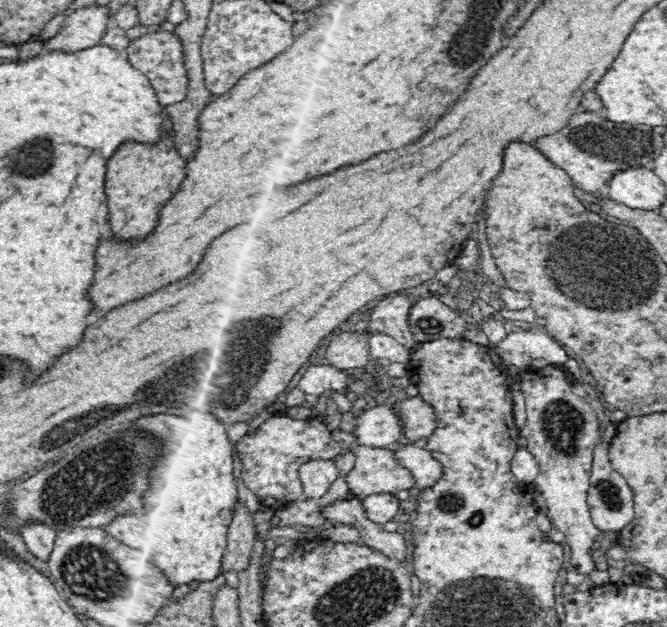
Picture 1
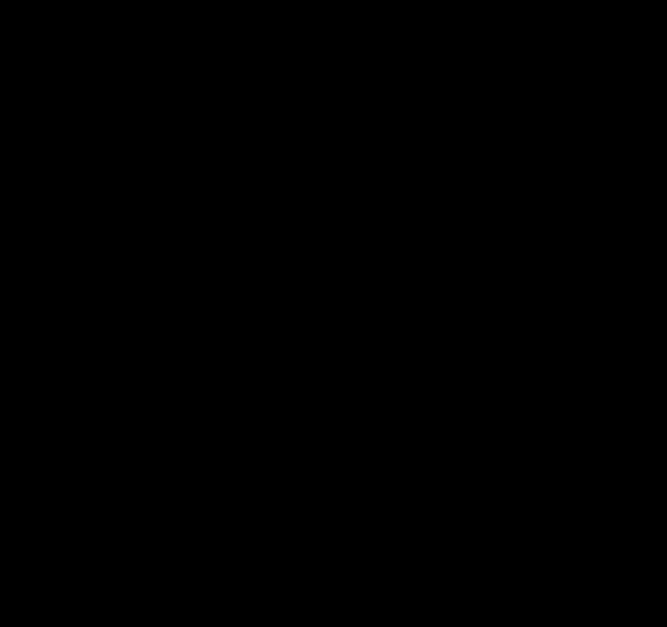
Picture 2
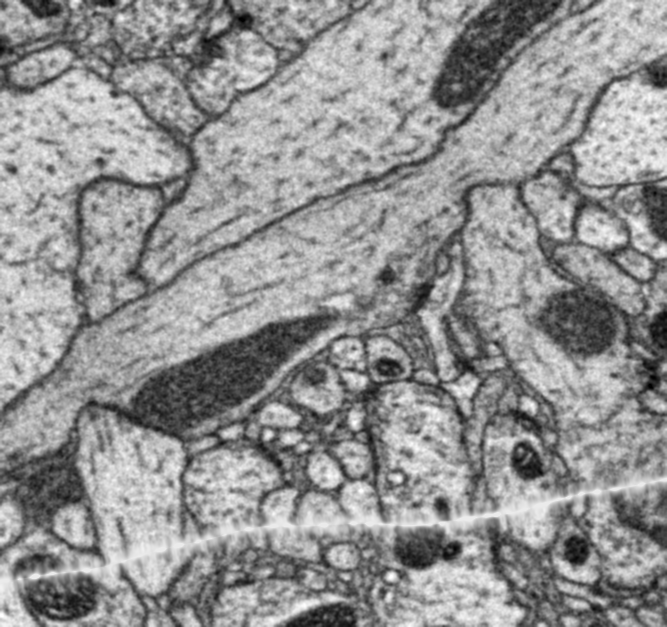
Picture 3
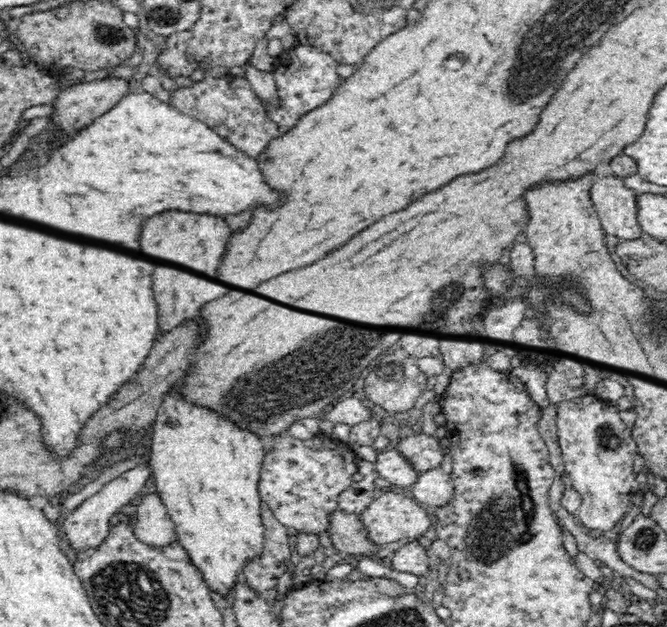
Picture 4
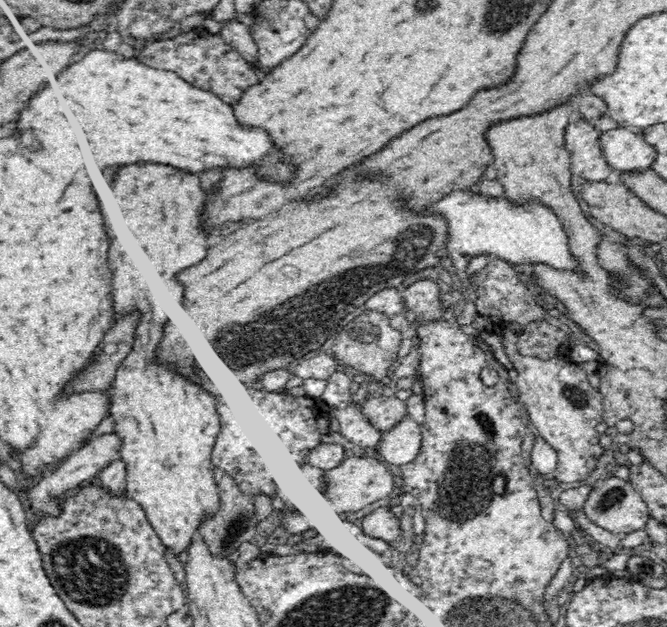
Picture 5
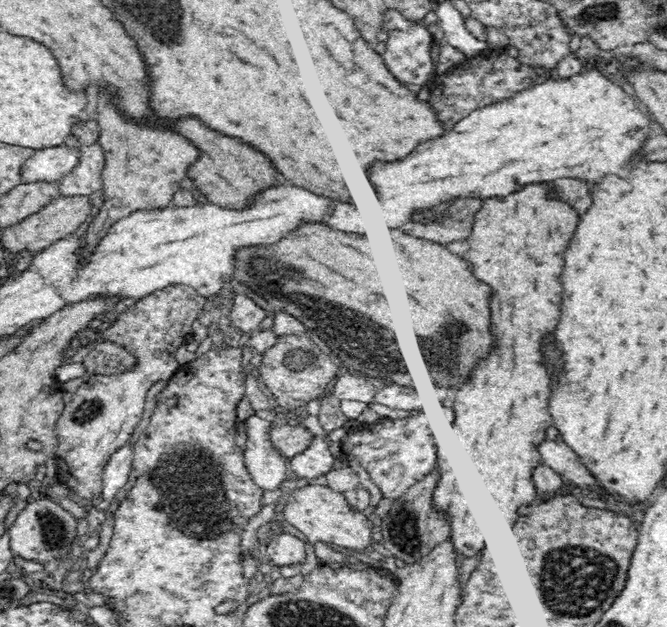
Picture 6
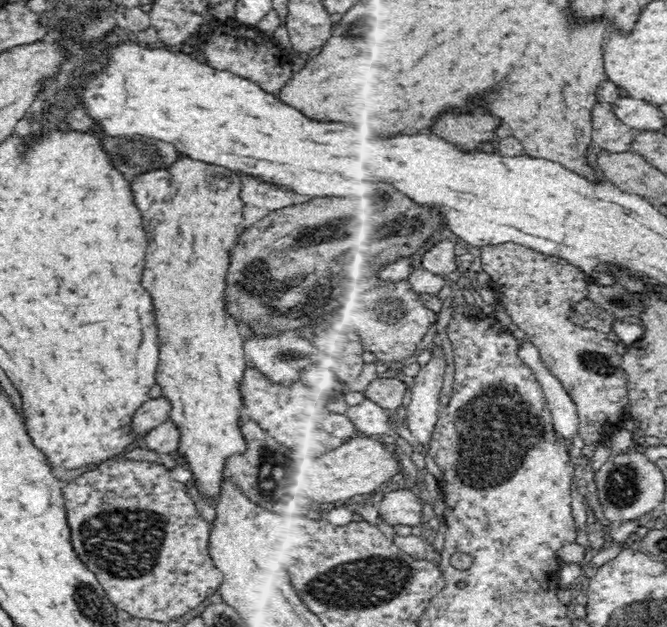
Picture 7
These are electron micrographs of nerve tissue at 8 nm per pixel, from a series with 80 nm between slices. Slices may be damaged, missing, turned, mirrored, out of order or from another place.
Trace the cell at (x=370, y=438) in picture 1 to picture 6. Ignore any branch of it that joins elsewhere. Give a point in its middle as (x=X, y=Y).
(x=314, y=464)

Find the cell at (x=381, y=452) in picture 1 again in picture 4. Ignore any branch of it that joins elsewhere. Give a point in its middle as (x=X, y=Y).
(x=395, y=516)

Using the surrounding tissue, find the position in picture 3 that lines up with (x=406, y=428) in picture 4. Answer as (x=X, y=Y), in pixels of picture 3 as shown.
(x=329, y=432)

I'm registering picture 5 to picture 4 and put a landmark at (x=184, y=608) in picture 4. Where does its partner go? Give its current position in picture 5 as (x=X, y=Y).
(x=142, y=583)

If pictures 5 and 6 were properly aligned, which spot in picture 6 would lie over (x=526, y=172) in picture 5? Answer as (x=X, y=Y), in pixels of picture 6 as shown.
(x=145, y=193)

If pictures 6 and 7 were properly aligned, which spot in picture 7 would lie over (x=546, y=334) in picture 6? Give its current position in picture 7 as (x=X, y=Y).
(x=157, y=295)

